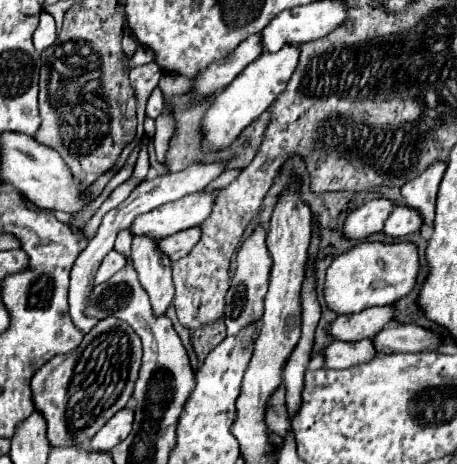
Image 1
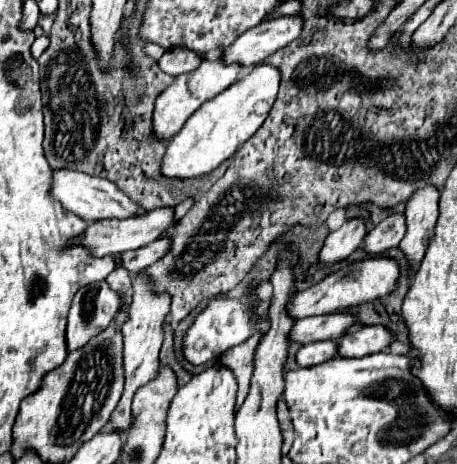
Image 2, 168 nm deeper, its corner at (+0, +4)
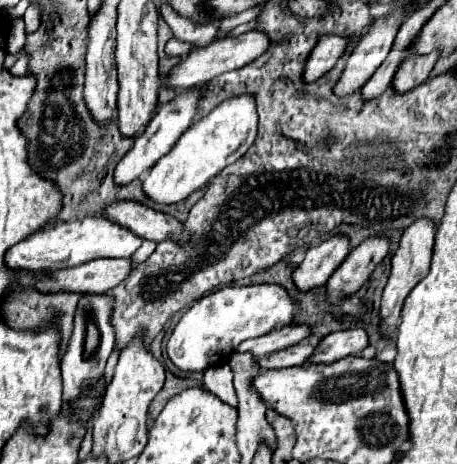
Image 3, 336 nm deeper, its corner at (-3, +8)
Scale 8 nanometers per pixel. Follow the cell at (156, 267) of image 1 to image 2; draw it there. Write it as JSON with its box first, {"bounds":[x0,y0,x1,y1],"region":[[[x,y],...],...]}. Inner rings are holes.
{"bounds":[112,272,172,430],"region":[[[136,272],[132,274],[132,304],[128,308],[130,318],[128,322],[122,326],[122,334],[124,334],[124,376],[126,376],[126,384],[124,384],[124,394],[116,406],[116,410],[112,412],[112,426],[116,430],[126,430],[132,424],[132,396],[134,392],[144,386],[146,382],[150,382],[156,372],[158,372],[158,352],[164,340],[164,318],[168,314],[168,308],[172,304],[172,296],[168,296],[168,292],[156,292],[156,286],[152,284],[152,278],[146,272]]]}

